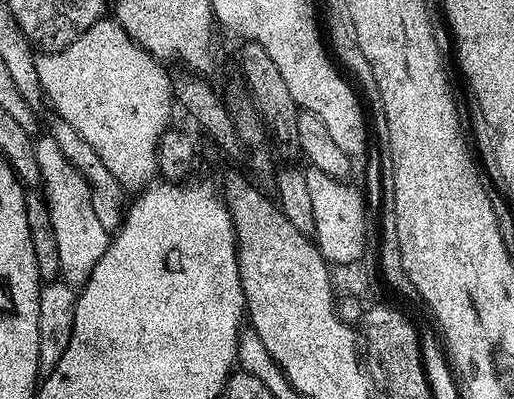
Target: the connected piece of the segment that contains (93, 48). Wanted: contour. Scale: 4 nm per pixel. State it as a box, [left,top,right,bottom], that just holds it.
[36,18,174,190]

